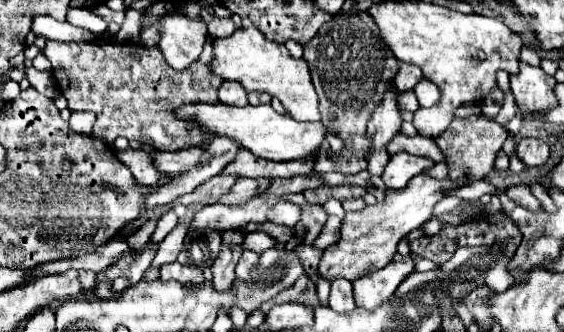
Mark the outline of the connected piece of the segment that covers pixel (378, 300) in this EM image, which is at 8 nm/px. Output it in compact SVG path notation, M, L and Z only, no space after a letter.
M402 257L400 261L390 261L386 267L372 271L354 281L354 301L362 309L376 309L382 305L398 285L414 271L414 261L410 257Z

